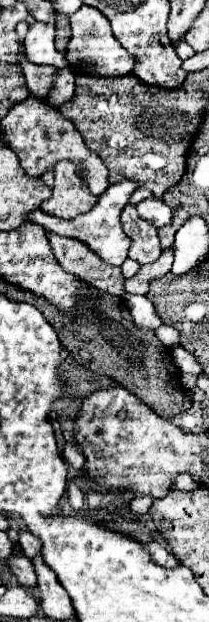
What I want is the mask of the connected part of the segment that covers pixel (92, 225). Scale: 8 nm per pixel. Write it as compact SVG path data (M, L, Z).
M119 181L119 183L111 185L111 187L99 197L97 205L95 205L91 211L87 211L87 213L83 213L83 215L79 215L79 217L75 217L75 219L65 221L65 219L57 219L57 217L51 217L51 215L45 215L45 213L37 211L37 213L31 213L31 215L29 215L29 221L41 225L45 231L55 231L55 233L65 235L65 237L75 237L75 239L83 241L85 245L89 245L103 261L107 261L107 263L111 263L111 265L121 265L121 263L127 259L129 237L127 237L127 235L123 233L123 229L121 229L119 215L121 215L123 207L129 203L129 197L131 197L131 193L133 193L135 189L137 189L137 185L135 185L133 181Z

